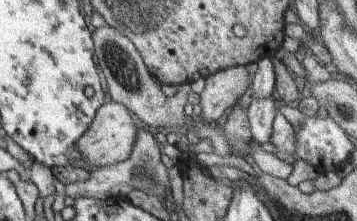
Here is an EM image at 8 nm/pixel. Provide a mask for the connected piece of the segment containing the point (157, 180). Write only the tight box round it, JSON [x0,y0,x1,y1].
[65,127,171,200]

